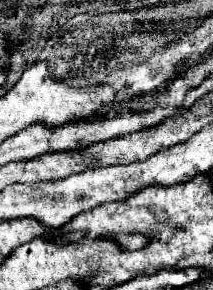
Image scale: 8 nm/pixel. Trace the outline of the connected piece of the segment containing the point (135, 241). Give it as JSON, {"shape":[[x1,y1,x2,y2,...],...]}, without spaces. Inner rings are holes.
{"shape":[[118,234,116,240,126,250,138,250,146,244,146,236,142,236,142,234,136,234,136,236,134,234]]}

